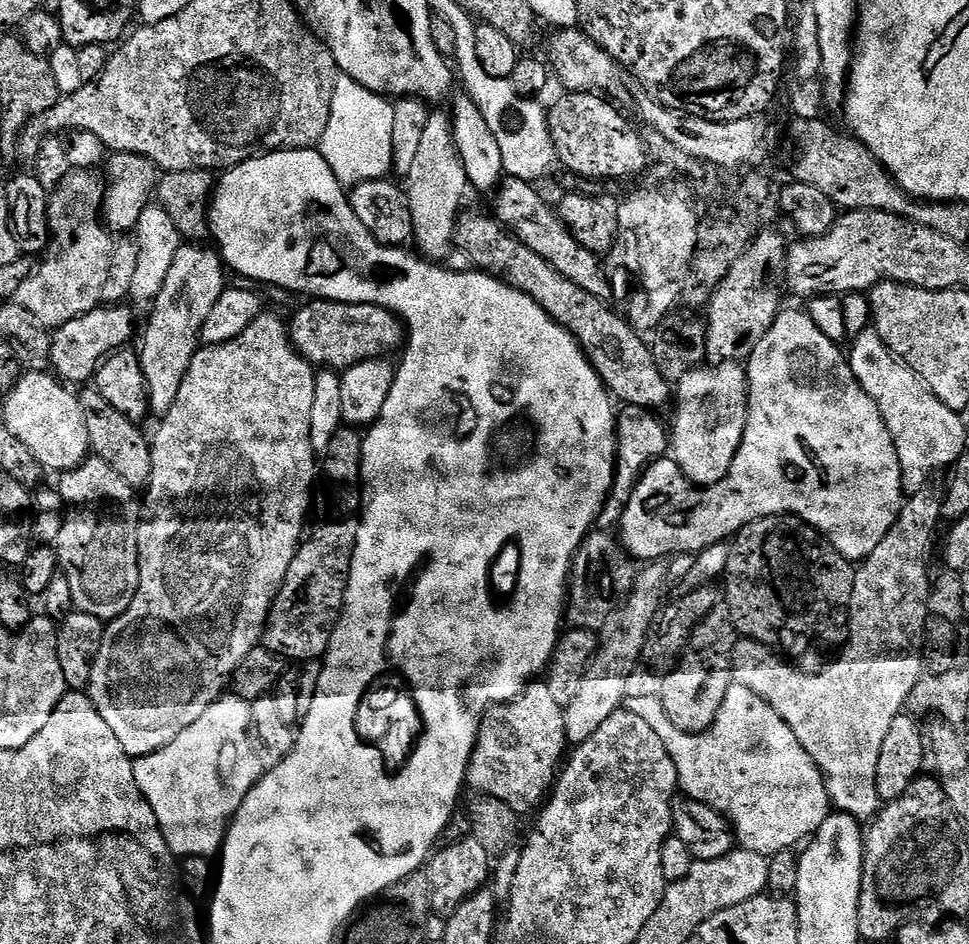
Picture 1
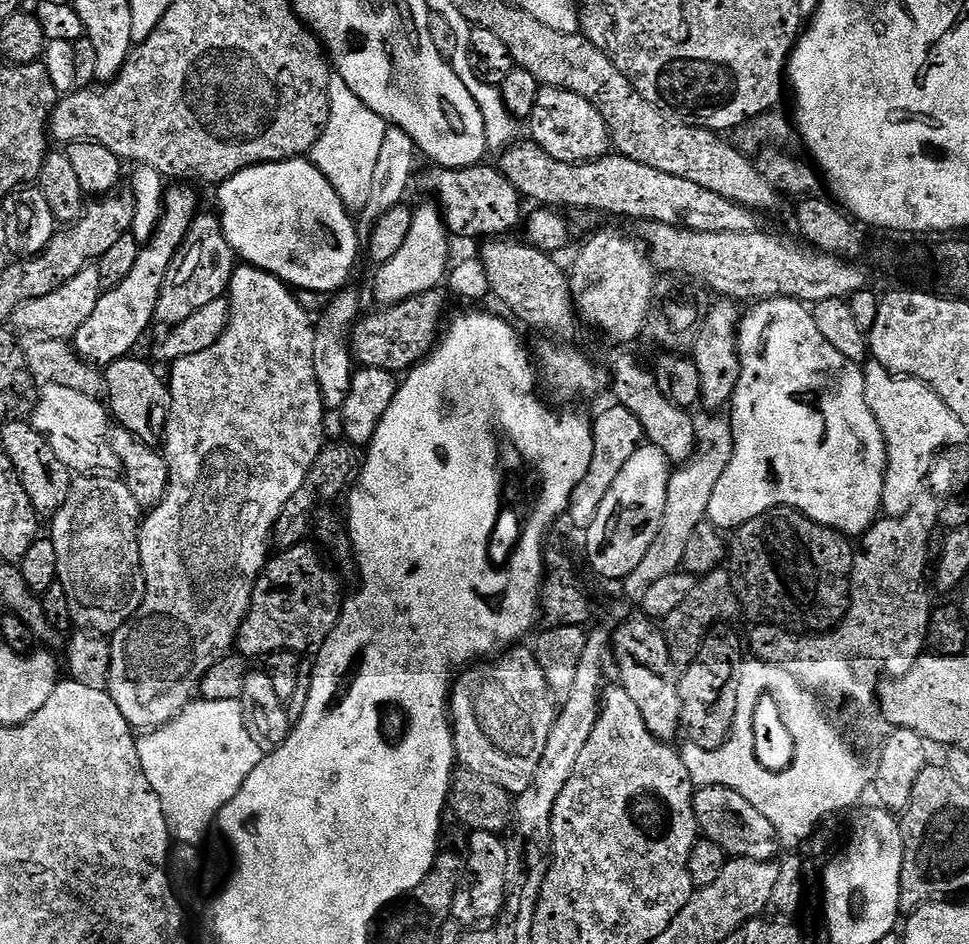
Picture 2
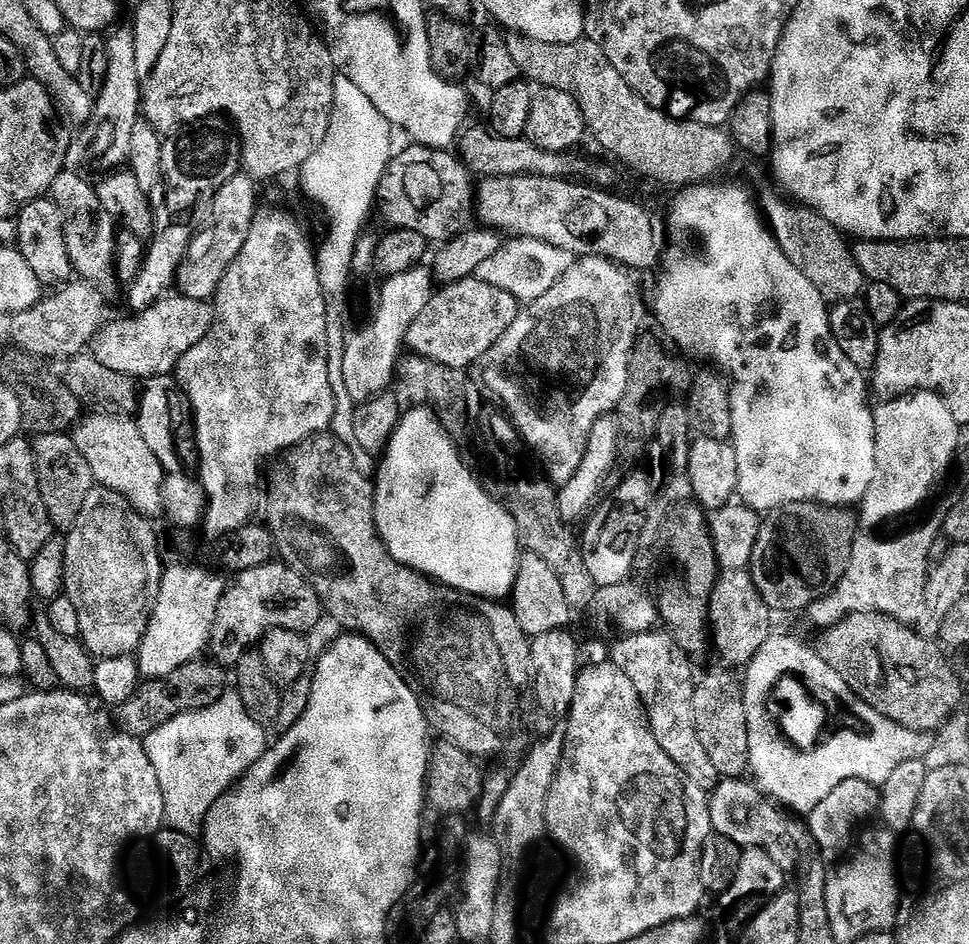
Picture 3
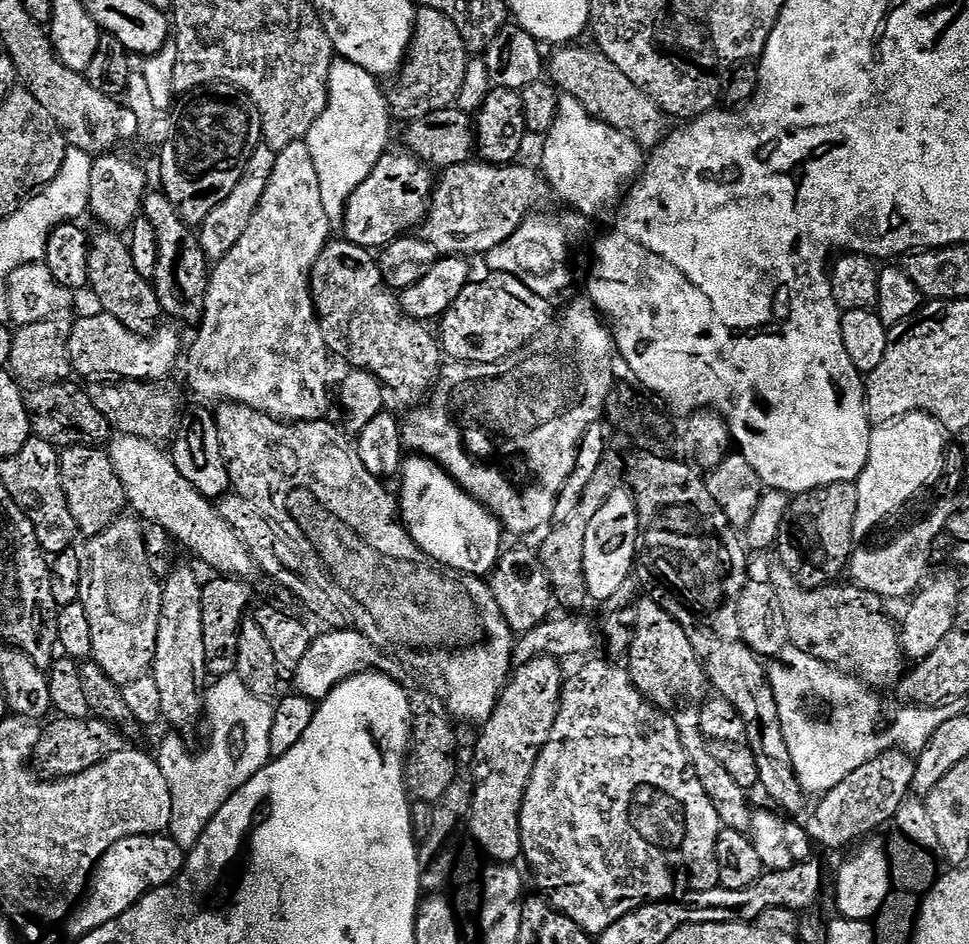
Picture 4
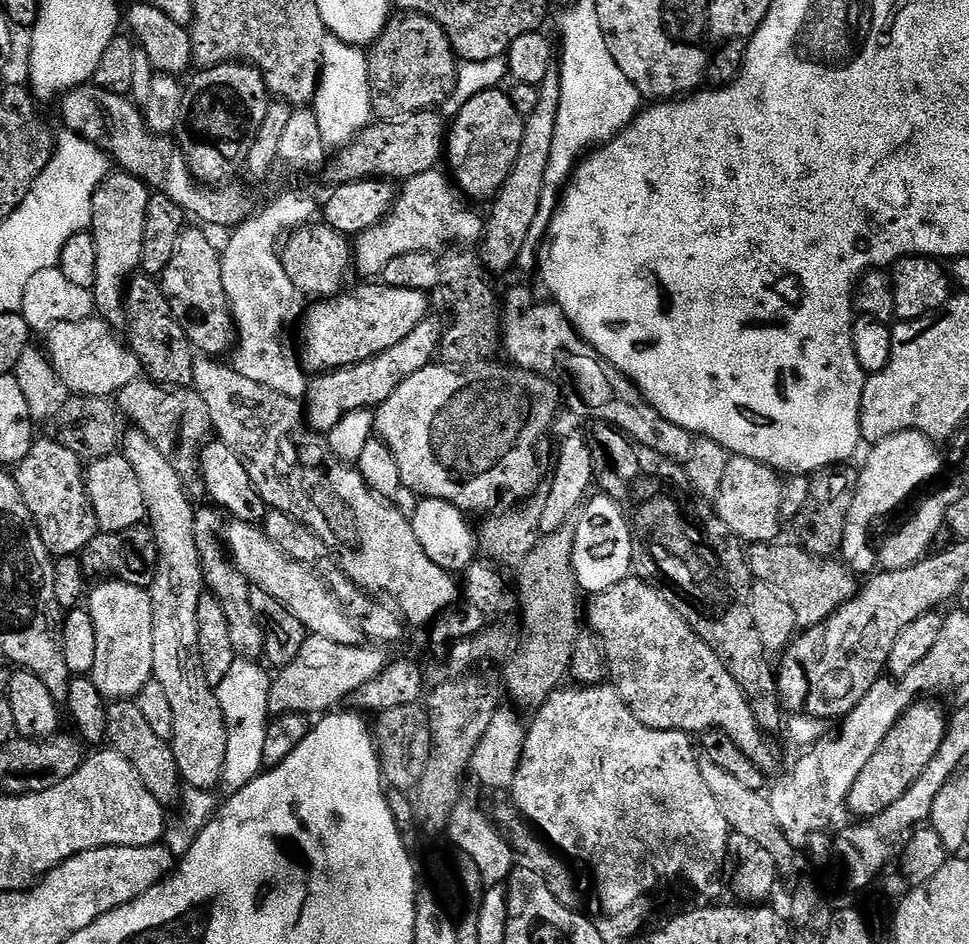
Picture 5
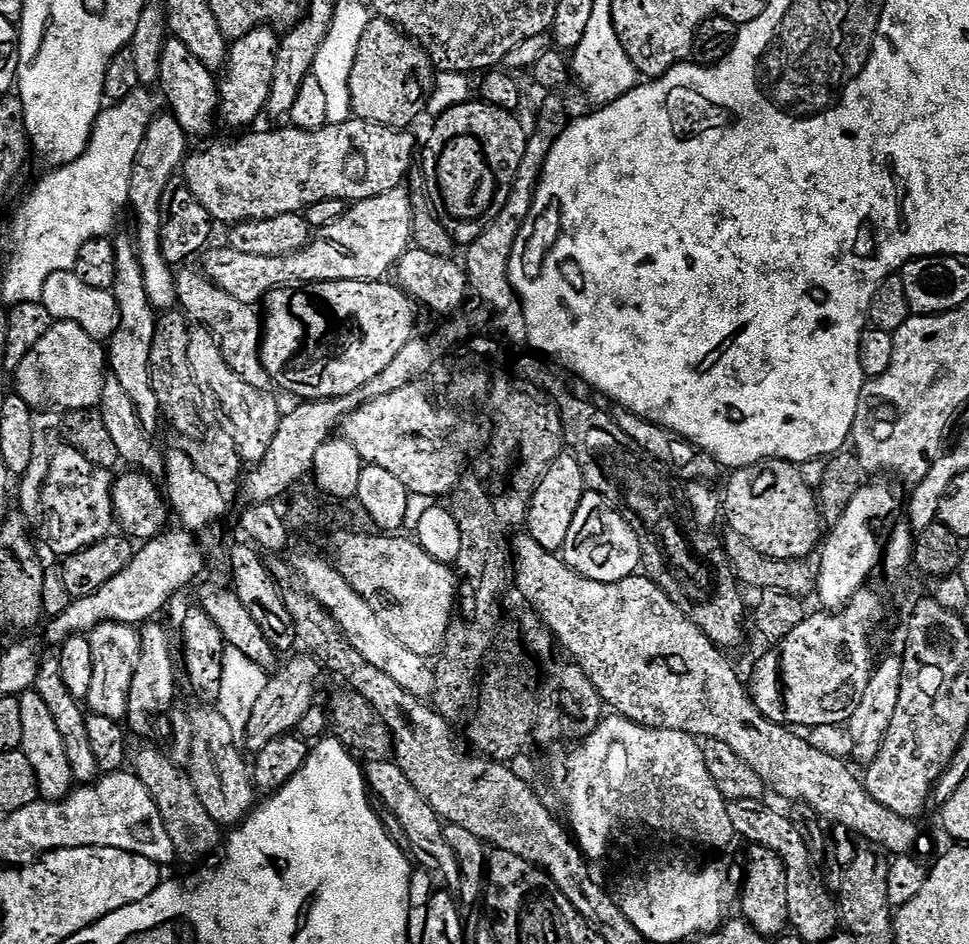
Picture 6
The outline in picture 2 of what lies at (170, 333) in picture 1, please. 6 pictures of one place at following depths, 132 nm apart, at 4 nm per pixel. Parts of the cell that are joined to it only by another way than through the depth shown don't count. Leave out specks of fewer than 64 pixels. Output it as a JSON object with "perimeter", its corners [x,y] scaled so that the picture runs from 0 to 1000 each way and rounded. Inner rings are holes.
{"perimeter":[[[203,228],[202,234],[194,246],[194,253],[188,264],[184,279],[176,289],[166,311],[160,338],[166,343],[181,345],[192,341],[198,333],[204,333],[208,324],[217,324],[217,320],[228,317],[235,308],[235,300],[246,283],[246,272],[240,267],[237,256],[232,250],[228,235],[222,228]]]}

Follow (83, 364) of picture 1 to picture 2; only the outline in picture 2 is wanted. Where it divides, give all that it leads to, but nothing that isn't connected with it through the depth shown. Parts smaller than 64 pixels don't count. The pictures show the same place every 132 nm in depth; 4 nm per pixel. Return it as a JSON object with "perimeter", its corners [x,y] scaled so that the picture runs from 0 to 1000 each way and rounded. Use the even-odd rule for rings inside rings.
{"perimeter":[[[174,198],[169,206],[169,222],[165,231],[165,237],[162,238],[157,253],[146,262],[146,267],[141,276],[131,294],[120,305],[108,308],[97,326],[97,333],[90,338],[80,350],[76,358],[76,368],[86,380],[103,390],[110,390],[117,383],[133,376],[147,356],[152,352],[156,343],[160,342],[162,324],[165,322],[166,311],[172,301],[176,285],[185,267],[189,264],[193,253],[194,246],[198,237],[202,234],[206,212],[202,209],[202,203],[198,199],[178,199]]]}

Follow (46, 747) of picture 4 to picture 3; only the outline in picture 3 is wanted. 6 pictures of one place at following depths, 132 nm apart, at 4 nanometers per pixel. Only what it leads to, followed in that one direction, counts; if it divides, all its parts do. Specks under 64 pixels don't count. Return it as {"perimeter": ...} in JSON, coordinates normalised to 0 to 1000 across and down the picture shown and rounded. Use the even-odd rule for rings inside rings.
{"perimeter":[[[209,698],[200,699],[171,718],[146,724],[140,736],[122,750],[124,767],[128,770],[125,772],[131,779],[151,782],[159,778],[163,769],[171,769],[171,765],[188,756],[196,756],[221,748],[221,744],[225,744],[230,739],[231,734],[236,732],[237,716],[226,703],[211,702]]]}

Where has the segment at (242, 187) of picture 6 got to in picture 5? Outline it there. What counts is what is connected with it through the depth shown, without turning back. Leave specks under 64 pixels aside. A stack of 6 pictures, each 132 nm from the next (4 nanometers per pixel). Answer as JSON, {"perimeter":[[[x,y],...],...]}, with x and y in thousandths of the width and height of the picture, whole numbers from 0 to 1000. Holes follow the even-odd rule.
{"perimeter":[[[88,91],[65,99],[61,106],[62,123],[66,126],[65,135],[69,139],[75,140],[78,144],[83,144],[89,150],[93,150],[99,157],[102,157],[104,161],[112,165],[115,173],[123,181],[130,182],[133,186],[141,186],[147,192],[152,192],[164,207],[173,208],[181,216],[189,220],[195,230],[203,229],[207,233],[203,233],[207,238],[216,239],[215,237],[220,237],[223,242],[241,244],[245,239],[251,237],[257,229],[261,228],[260,212],[250,200],[239,199],[240,197],[207,197],[198,188],[192,167],[186,161],[185,156],[173,144],[162,144],[161,141],[155,140],[146,115],[132,102],[114,100],[109,95],[98,91]],[[443,117],[433,119],[430,123],[422,123],[412,129],[385,129],[372,141],[367,147],[361,149],[357,156],[346,162],[347,175],[343,178],[344,196],[361,195],[370,191],[399,191],[401,193],[416,193],[427,189],[431,184],[440,184],[451,177],[450,174],[460,165],[460,127],[453,118]]]}

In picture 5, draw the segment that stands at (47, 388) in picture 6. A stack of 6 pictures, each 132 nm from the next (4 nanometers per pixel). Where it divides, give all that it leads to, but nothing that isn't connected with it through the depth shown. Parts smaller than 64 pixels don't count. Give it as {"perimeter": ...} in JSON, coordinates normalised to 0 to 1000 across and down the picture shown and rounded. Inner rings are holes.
{"perimeter":[[[96,337],[94,339],[86,339],[85,341],[68,341],[67,343],[61,343],[56,345],[53,352],[49,353],[47,360],[50,360],[50,369],[47,368],[47,376],[51,381],[54,382],[56,392],[60,396],[60,400],[64,400],[64,405],[68,405],[71,416],[80,419],[105,419],[108,422],[116,422],[121,418],[124,414],[130,410],[131,407],[138,406],[142,401],[142,382],[139,377],[136,376],[135,372],[130,371],[129,365],[126,363],[124,365],[124,360],[120,356],[121,353],[117,351],[115,346],[106,338]]]}

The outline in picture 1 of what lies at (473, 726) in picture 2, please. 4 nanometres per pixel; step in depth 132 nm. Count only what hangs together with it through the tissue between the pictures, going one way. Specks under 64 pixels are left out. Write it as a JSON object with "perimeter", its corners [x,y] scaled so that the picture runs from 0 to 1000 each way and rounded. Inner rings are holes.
{"perimeter":[[[564,722],[546,724],[533,740],[517,745],[515,750],[516,760],[512,763],[512,771],[496,770],[495,776],[491,779],[491,793],[488,794],[483,808],[481,831],[492,840],[522,850],[522,854],[529,856],[534,862],[541,862],[549,855],[552,857],[562,851],[563,840],[575,825],[576,815],[583,800],[582,792],[584,793],[582,750],[580,743],[572,739],[572,735],[568,735]]]}

